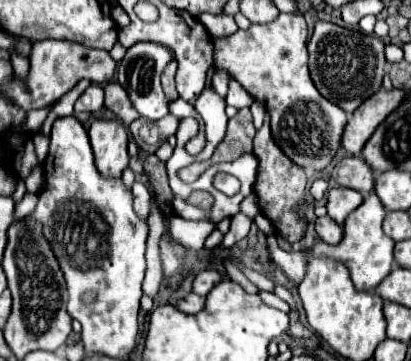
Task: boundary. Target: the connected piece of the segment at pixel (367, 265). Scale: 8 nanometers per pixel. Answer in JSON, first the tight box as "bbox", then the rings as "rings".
{"bbox":[313,192,393,290],"rings":[[[371,192],[363,204],[349,214],[349,218],[343,224],[343,240],[337,246],[329,246],[321,240],[315,240],[313,244],[313,254],[329,254],[341,262],[345,262],[345,266],[351,272],[351,280],[355,284],[357,290],[375,290],[393,270],[393,238],[389,238],[383,232],[383,220],[387,216],[385,206],[381,204],[381,200],[377,198],[375,192]]]}

